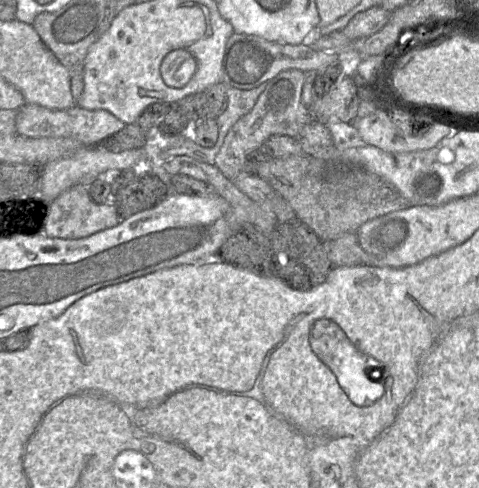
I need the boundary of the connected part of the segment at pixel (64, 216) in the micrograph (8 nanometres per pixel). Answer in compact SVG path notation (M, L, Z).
M74 186L64 191L45 207L35 207L42 210L44 219L41 223L34 223L38 234L51 238L79 239L88 237L100 231L116 226L120 222L120 215L113 202L96 204L88 194L87 186Z

